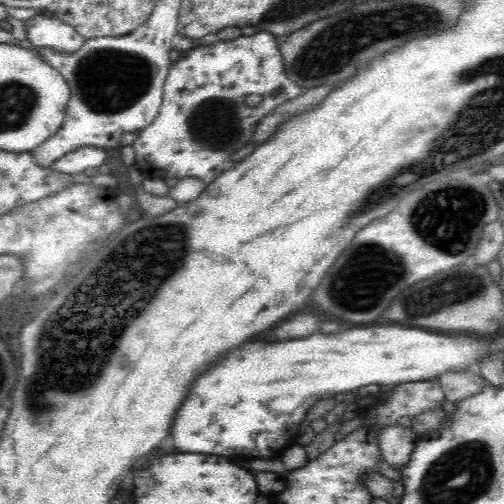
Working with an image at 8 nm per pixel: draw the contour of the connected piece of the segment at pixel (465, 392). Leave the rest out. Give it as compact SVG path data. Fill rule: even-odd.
M468 371L440 374L438 382L445 398L454 403L484 392L484 386L486 386L486 382L480 376Z

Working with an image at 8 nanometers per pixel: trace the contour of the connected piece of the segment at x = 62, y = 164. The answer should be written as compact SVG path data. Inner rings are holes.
M80 146L60 160L56 160L51 168L60 174L78 174L84 172L86 168L99 167L104 164L106 158L105 149L96 146Z

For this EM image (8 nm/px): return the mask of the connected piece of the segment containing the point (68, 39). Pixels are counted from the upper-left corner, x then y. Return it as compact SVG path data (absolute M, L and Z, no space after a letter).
M53 7L49 8L49 12L53 13L50 16L36 14L34 18L20 24L28 40L36 48L50 48L60 54L72 54L80 50L87 40L74 31L72 26L61 22L55 16Z

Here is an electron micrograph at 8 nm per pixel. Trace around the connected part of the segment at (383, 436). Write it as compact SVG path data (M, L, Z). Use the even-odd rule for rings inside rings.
M408 423L386 426L380 430L377 443L388 466L400 470L408 464L410 453L416 446L417 434L414 434Z

